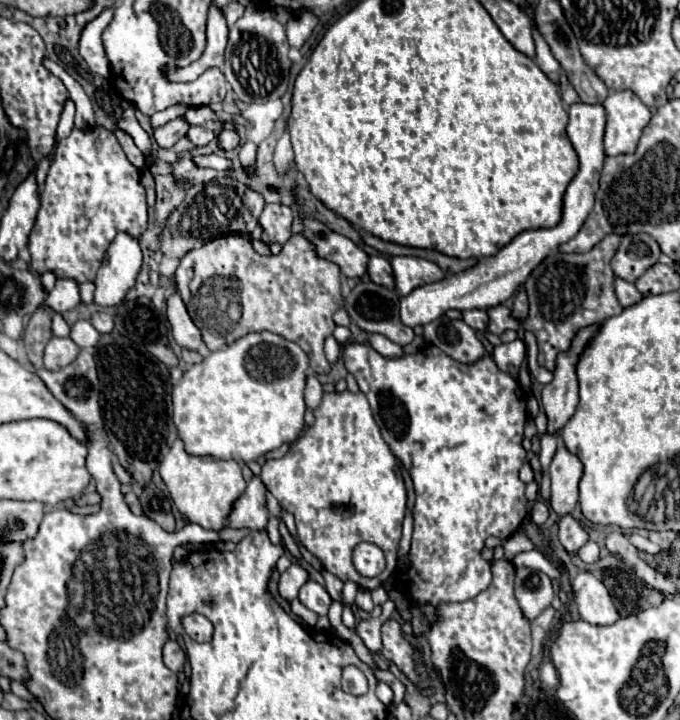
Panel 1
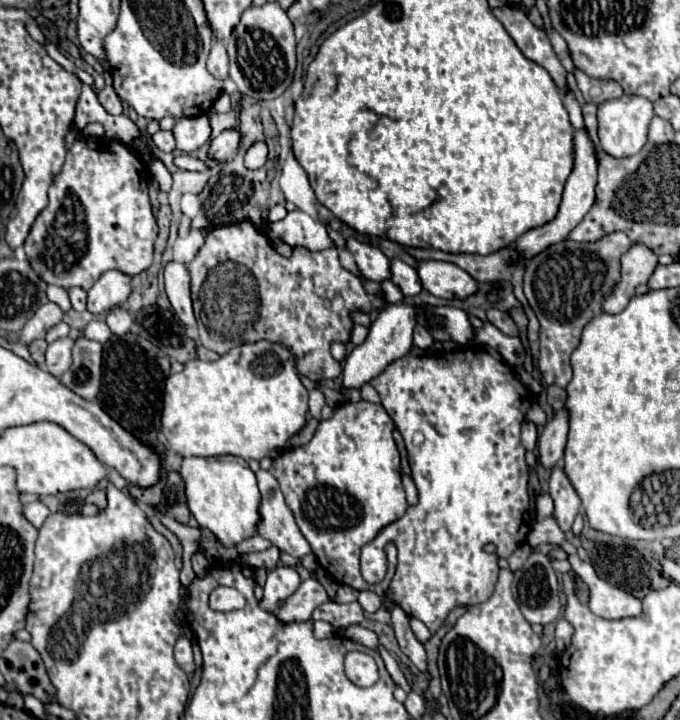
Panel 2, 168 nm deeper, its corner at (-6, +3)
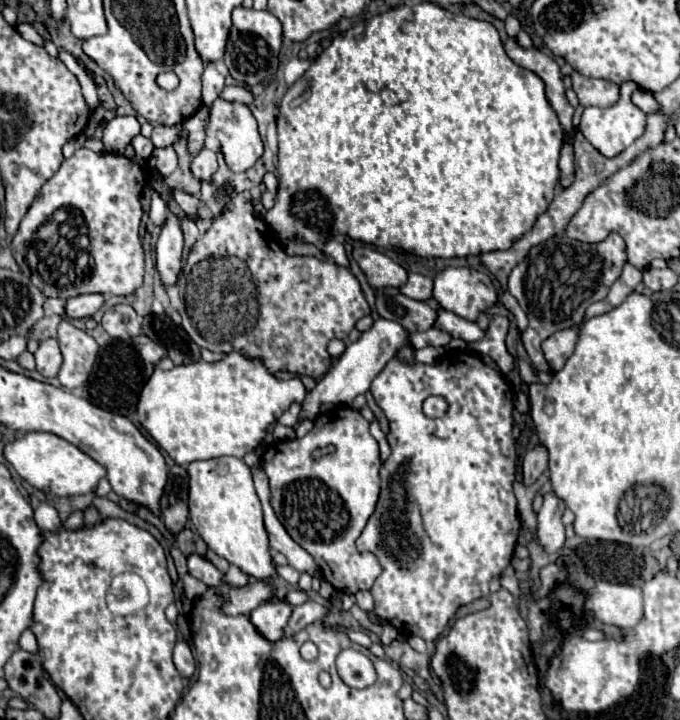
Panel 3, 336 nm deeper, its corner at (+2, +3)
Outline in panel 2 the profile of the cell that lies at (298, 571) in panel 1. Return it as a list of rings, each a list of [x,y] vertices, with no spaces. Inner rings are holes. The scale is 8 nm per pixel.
[[[279,566],[273,572],[267,574],[267,582],[263,586],[263,598],[259,600],[259,606],[267,612],[273,612],[277,608],[277,602],[287,600],[297,588],[301,580],[299,574],[289,566]]]

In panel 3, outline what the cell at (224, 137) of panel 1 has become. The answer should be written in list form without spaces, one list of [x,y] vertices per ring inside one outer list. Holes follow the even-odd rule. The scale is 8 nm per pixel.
[[[203,148],[199,154],[195,154],[191,170],[199,180],[209,180],[211,174],[217,170],[217,154],[209,148]]]

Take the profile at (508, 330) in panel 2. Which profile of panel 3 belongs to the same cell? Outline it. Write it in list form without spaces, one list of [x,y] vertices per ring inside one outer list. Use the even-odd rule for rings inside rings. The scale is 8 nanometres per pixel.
[[[491,316],[485,338],[475,342],[475,344],[469,344],[471,352],[491,356],[503,374],[509,374],[515,366],[513,356],[509,354],[509,350],[505,346],[507,330],[509,330],[509,320],[505,316]]]

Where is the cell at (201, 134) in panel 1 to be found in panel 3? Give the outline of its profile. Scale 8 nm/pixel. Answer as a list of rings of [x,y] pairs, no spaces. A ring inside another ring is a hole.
[[[155,124],[153,134],[151,134],[151,142],[155,144],[155,148],[173,146],[179,140],[181,140],[181,124],[177,124],[177,126],[161,126],[161,124]]]

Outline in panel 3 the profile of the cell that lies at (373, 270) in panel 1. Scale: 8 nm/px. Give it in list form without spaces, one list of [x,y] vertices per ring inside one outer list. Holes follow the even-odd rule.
[[[407,274],[407,282],[399,288],[405,296],[415,298],[415,300],[429,300],[431,298],[431,288],[433,288],[433,280],[423,276],[423,274]]]

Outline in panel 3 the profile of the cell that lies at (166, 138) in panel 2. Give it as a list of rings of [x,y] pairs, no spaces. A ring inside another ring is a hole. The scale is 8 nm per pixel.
[[[139,134],[139,136],[135,136],[135,138],[131,140],[131,144],[135,146],[135,154],[137,154],[137,156],[135,156],[135,160],[137,160],[137,162],[147,160],[147,158],[151,156],[151,152],[155,150],[155,146],[151,144],[151,140],[149,140],[149,138],[145,138],[145,136],[141,136],[141,134]]]

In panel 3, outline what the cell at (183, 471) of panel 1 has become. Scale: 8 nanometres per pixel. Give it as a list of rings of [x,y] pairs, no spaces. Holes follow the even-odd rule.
[[[221,456],[203,462],[191,462],[187,466],[187,474],[189,516],[209,550],[239,566],[249,576],[255,576],[259,580],[271,578],[275,574],[275,568],[271,564],[263,512],[253,488],[249,466],[235,456]]]

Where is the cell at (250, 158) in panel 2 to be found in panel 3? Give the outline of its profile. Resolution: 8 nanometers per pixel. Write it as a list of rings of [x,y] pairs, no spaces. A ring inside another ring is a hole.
[[[215,100],[211,104],[209,116],[207,116],[207,134],[217,136],[219,144],[221,144],[219,148],[225,156],[225,162],[233,172],[249,170],[263,156],[263,142],[261,142],[261,136],[257,132],[257,122],[255,122],[251,110],[241,102]]]

